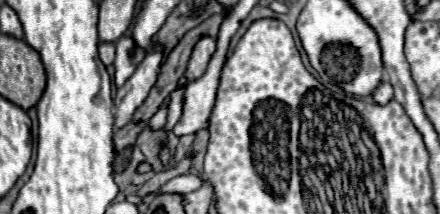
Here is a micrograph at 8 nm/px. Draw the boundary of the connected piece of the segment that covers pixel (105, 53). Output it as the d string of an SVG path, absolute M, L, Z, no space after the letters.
M100 42L98 44L98 54L100 54L100 60L108 66L114 62L114 44L112 42Z

